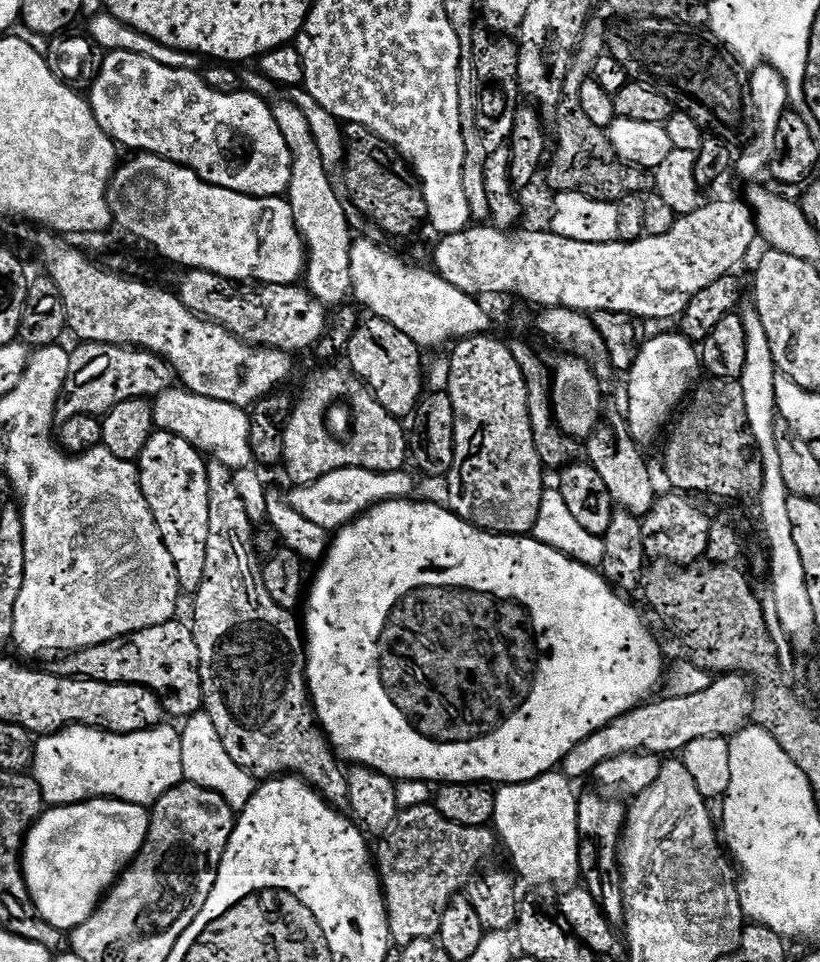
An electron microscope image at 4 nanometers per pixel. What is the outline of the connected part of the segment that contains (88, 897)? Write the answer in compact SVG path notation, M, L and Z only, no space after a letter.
M101 798L99 800L83 800L80 804L61 804L49 807L44 815L36 821L36 825L28 831L28 839L24 841L24 877L26 878L26 886L30 890L32 901L38 910L38 914L43 920L66 934L71 933L72 929L82 926L82 922L86 922L86 918L90 918L90 914L94 914L94 910L100 905L100 901L108 895L112 885L120 879L121 872L136 859L136 855L140 853L148 837L149 826L150 812L143 804L131 804L121 800Z

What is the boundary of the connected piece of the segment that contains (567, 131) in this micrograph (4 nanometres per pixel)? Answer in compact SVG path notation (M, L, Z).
M589 19L588 27L585 28L580 38L580 44L576 47L576 55L573 56L572 64L568 68L568 76L564 79L564 101L554 110L556 140L554 136L554 151L546 164L546 176L548 172L548 184L552 187L553 193L573 192L586 194L586 198L591 200L618 202L633 191L632 180L628 177L629 165L625 164L610 146L607 131L594 126L594 122L586 118L579 98L582 82L589 80L598 58L605 55L606 41L610 36L607 26L596 19Z

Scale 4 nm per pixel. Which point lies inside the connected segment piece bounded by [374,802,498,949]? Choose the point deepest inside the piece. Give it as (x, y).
(425, 861)

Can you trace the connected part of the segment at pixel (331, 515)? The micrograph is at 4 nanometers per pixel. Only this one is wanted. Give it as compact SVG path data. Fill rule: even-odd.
M343 468L334 470L318 482L307 486L296 486L287 493L290 506L310 522L322 526L328 533L335 533L363 512L369 512L376 504L387 500L406 500L413 495L416 484L408 470L398 472L375 472L365 468Z

